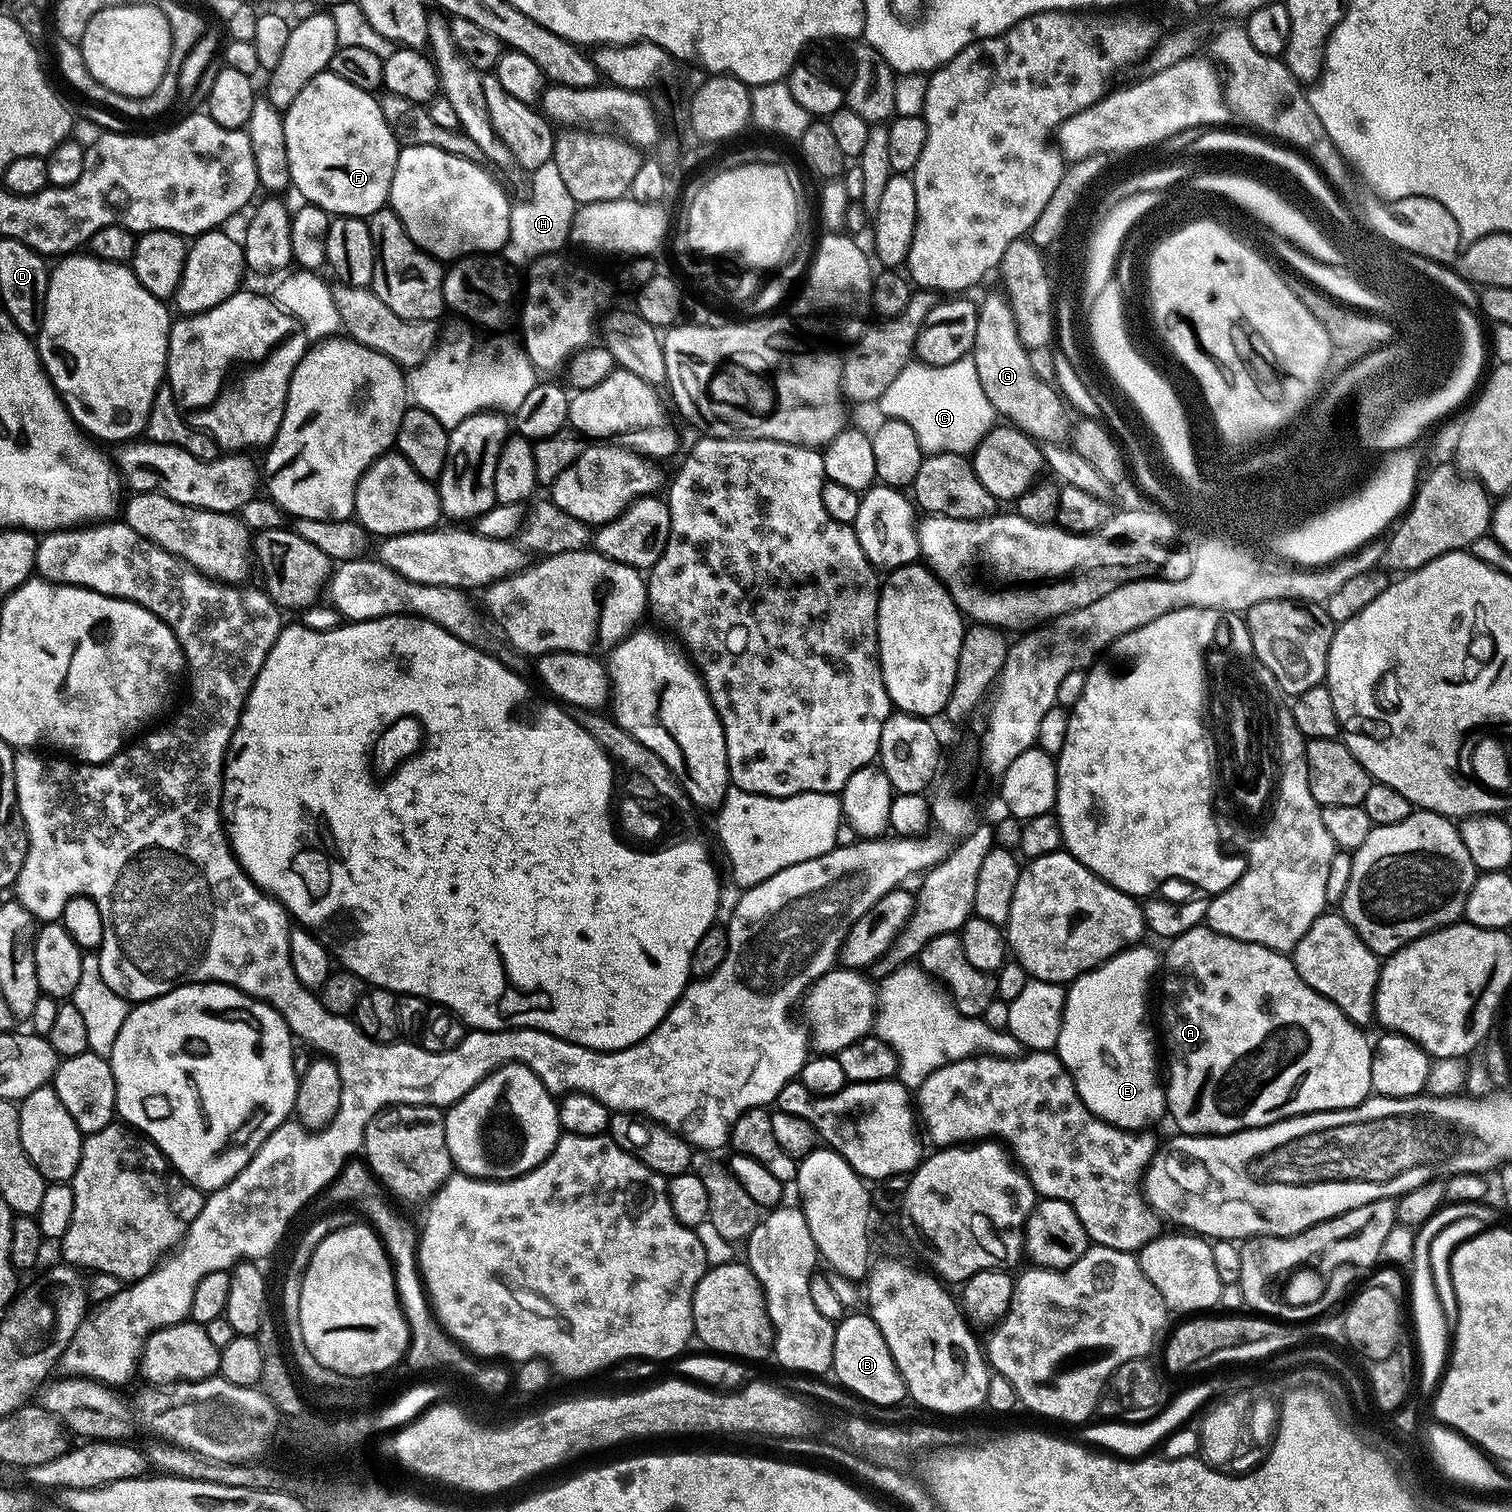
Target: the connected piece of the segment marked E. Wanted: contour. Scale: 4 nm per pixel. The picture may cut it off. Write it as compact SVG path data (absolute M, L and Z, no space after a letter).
M1133 946L1125 948L1124 951L1112 956L1100 966L1093 968L1084 975L1080 975L1076 980L1072 981L1070 987L1067 989L1067 996L1065 998L1065 1008L1063 1009L1063 1019L1061 1021L1061 1028L1055 1047L1055 1052L1064 1068L1071 1074L1072 1080L1075 1082L1075 1088L1078 1090L1082 1102L1100 1120L1104 1120L1107 1124L1113 1124L1115 1128L1127 1128L1129 1130L1142 1130L1148 1124L1162 1117L1166 1112L1166 1092L1163 1085L1156 1083L1156 1052L1158 1056L1158 1038L1154 1036L1154 1030L1148 1022L1146 1014L1146 990L1148 982L1152 975L1157 975L1158 972L1158 952L1152 948L1144 948L1145 946Z

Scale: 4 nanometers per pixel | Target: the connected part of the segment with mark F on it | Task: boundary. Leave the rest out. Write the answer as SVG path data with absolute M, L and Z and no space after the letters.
M325 70L314 78L310 78L310 82L306 82L306 86L302 86L298 98L294 98L292 105L283 113L283 119L291 187L293 189L297 188L304 195L303 199L307 203L326 210L332 216L359 216L361 218L372 216L379 208L385 207L389 203L388 195L394 178L394 166L398 162L398 154L401 147L396 143L394 134L390 134L390 126L386 126L386 118L382 118L380 101L373 93L366 90L358 90L358 86L350 86L350 82L346 82L346 78L338 78L338 74L334 74L331 70Z

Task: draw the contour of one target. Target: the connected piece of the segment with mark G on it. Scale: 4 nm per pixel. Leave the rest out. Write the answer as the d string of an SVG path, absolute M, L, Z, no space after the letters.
M1000 294L988 296L984 301L979 301L976 317L978 330L970 355L978 370L978 382L982 382L986 398L990 398L990 406L994 406L996 413L1003 419L1005 416L1008 419L1005 421L1011 427L1020 429L1033 440L1063 445L1070 436L1066 401L1052 384L1042 382L1042 378L1030 370L1028 348L1017 336L1008 301Z

